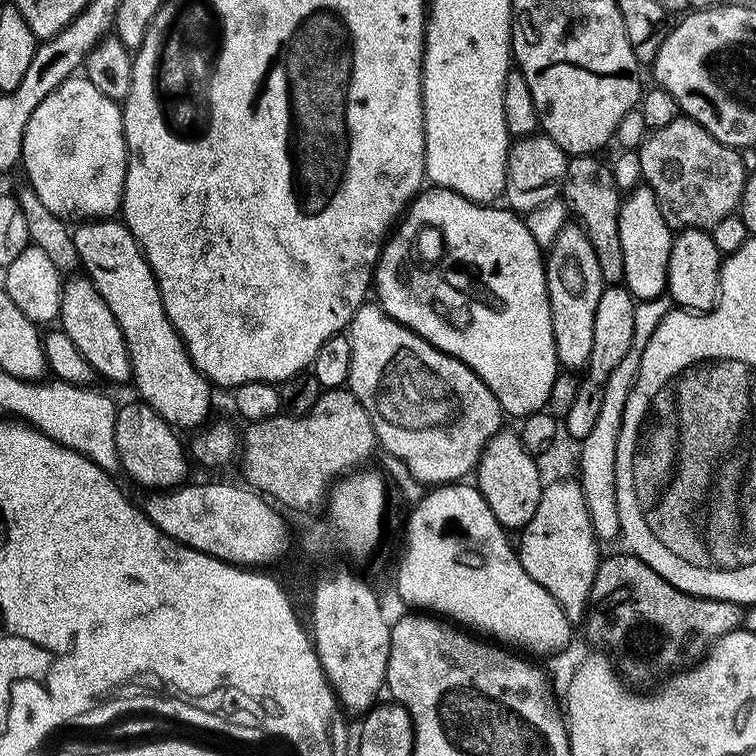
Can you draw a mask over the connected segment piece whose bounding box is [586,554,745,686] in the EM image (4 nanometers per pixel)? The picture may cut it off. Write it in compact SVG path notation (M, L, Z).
M623 554L601 559L596 572L593 588L588 598L586 623L588 636L597 644L597 649L613 648L618 672L629 685L648 684L659 672L675 674L704 659L709 648L728 632L737 631L744 623L745 609L730 601L711 600L701 596L691 596L673 588L666 578L659 576L646 562L636 556Z

